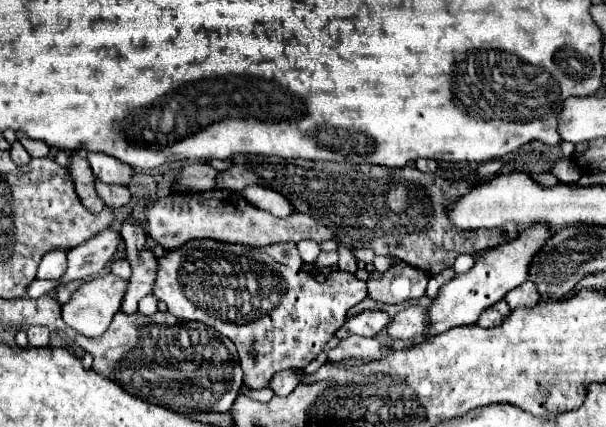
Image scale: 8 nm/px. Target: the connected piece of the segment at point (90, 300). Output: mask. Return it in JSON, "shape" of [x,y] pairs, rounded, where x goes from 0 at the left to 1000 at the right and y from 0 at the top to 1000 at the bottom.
{"shape":[[[175,639],[175,644],[165,644],[165,649],[155,649],[149,658],[142,658],[139,667],[132,667],[112,710],[102,714],[102,747],[112,766],[125,770],[129,780],[142,785],[142,789],[165,789],[185,742],[198,728],[198,710],[201,710],[201,696],[205,696],[205,681],[211,672],[211,658],[185,644],[185,639]]]}

